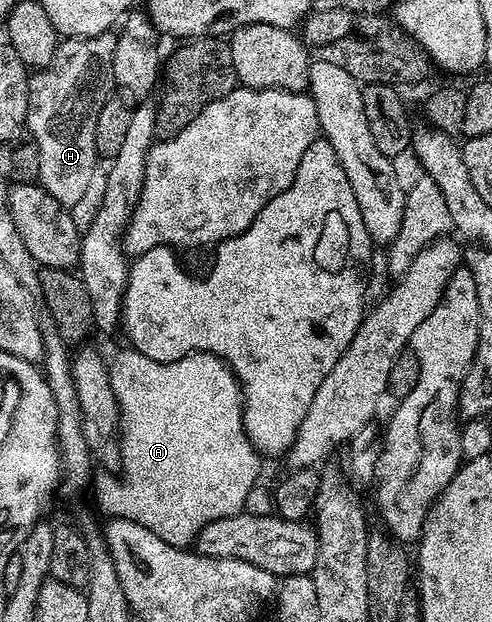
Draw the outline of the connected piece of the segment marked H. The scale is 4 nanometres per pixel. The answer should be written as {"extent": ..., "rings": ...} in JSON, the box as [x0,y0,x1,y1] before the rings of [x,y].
{"extent":[26,31,114,207],"rings":[[[108,31],[96,37],[68,37],[55,46],[53,59],[44,69],[32,72],[27,83],[27,124],[26,132],[37,143],[39,152],[38,184],[43,186],[53,199],[62,205],[75,207],[75,204],[91,189],[95,177],[95,128],[101,107],[113,93],[113,51],[114,32]]]}

